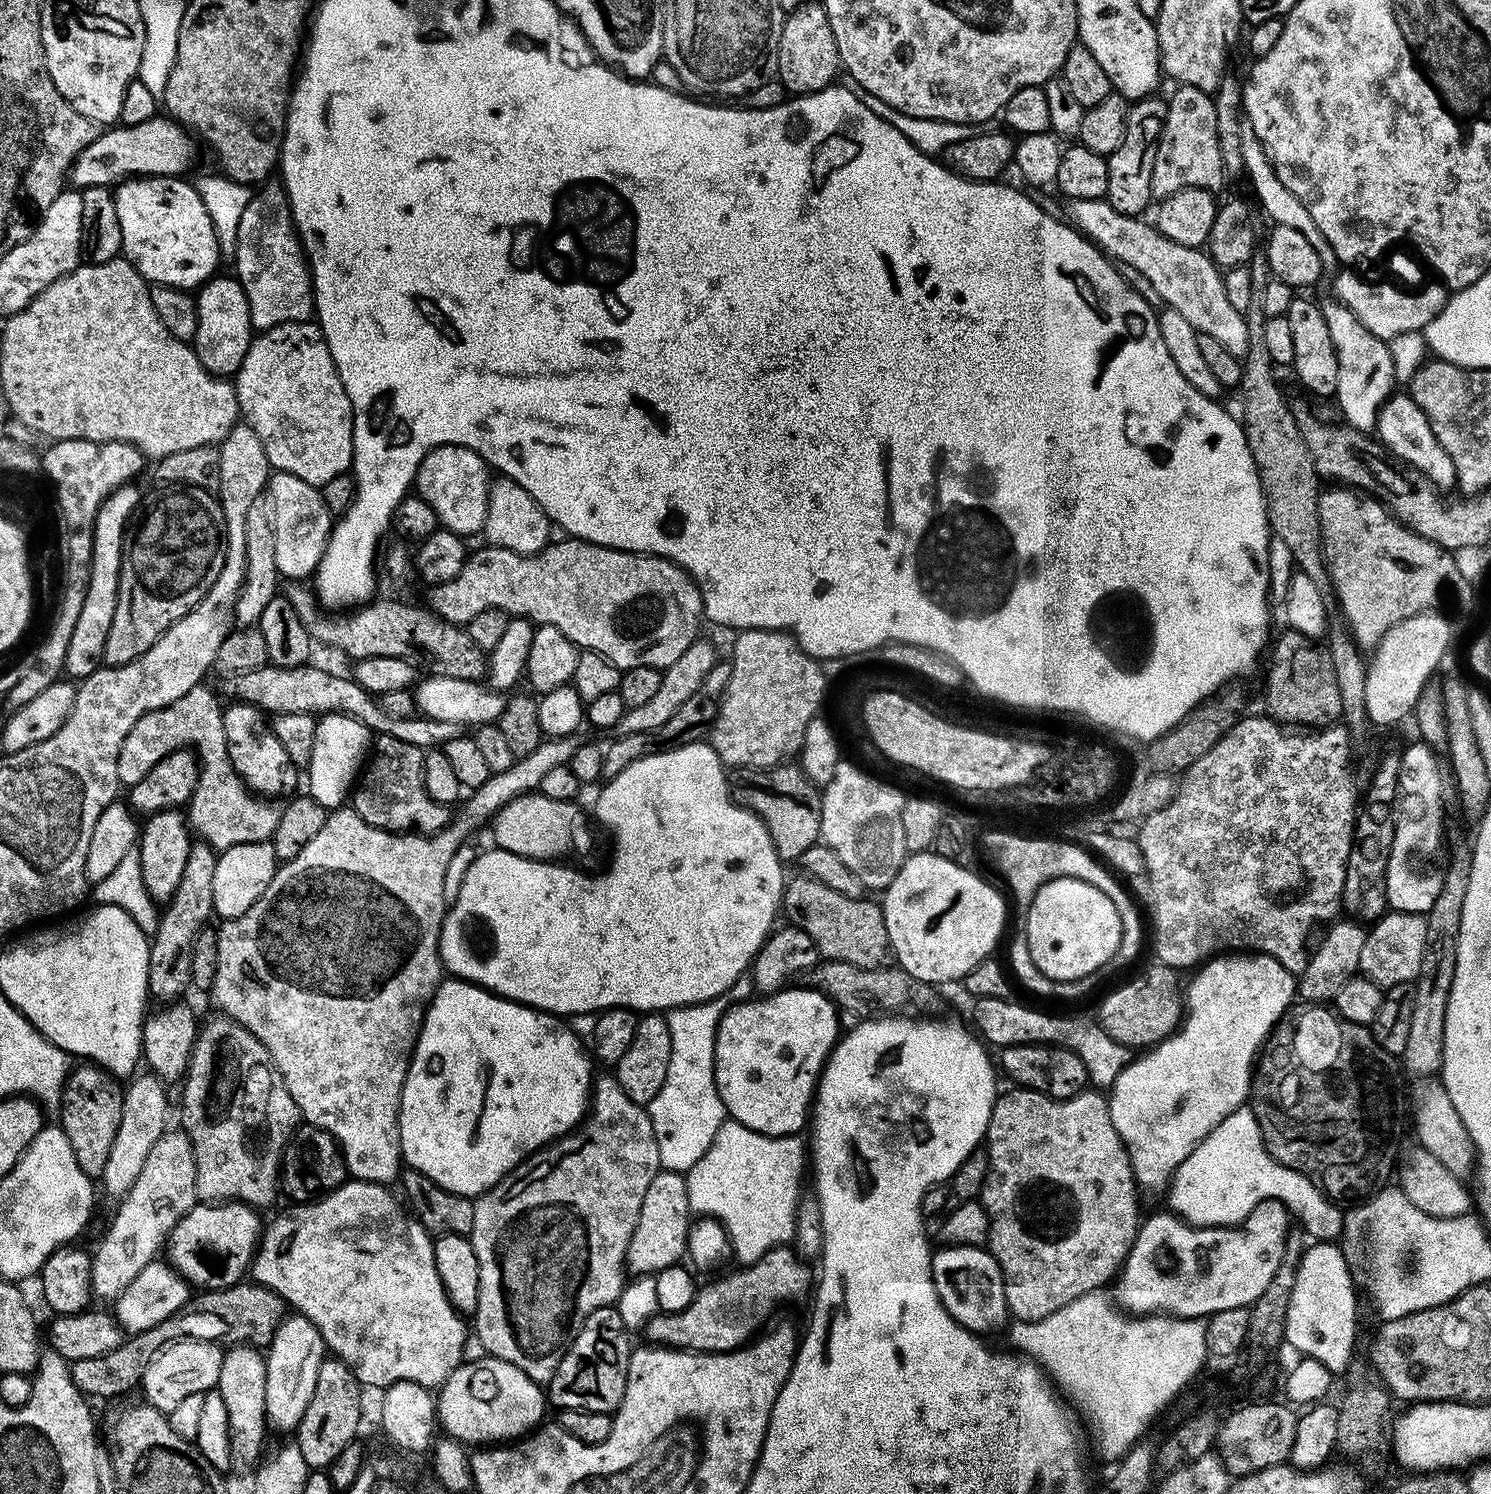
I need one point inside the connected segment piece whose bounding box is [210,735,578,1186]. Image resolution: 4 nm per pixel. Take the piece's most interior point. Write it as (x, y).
(333, 968)

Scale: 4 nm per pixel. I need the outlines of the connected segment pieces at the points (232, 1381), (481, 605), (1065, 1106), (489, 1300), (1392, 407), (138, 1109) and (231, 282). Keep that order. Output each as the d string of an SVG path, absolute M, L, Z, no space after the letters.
M247 1342L233 1344L222 1358L222 1374L218 1391L226 1402L226 1414L230 1422L230 1454L232 1468L244 1472L255 1469L261 1463L260 1451L264 1448L266 1429L266 1362L265 1353Z
M569 538L557 544L548 543L534 556L520 556L505 548L483 546L469 555L458 570L458 578L435 585L431 611L440 619L466 626L488 608L503 610L509 617L531 620L533 625L554 626L562 630L570 643L586 652L598 652L618 669L668 668L701 635L704 600L696 581L683 568L663 556L646 556L607 548L589 540Z
M1019 1086L1011 1089L1013 1092L1001 1091L997 1095L988 1131L986 1133L986 1148L988 1144L988 1173L984 1176L984 1189L978 1193L978 1199L983 1204L986 1214L990 1218L990 1234L986 1245L989 1252L998 1262L1004 1275L1004 1293L1008 1303L1009 1313L1017 1321L1041 1320L1074 1302L1074 1298L1082 1298L1087 1292L1103 1289L1104 1283L1111 1281L1124 1267L1124 1259L1132 1249L1136 1237L1136 1230L1141 1223L1140 1208L1136 1205L1138 1185L1136 1176L1132 1173L1132 1159L1128 1156L1128 1149L1120 1140L1118 1130L1114 1130L1114 1122L1110 1118L1108 1101L1099 1091L1085 1090L1069 1100L1052 1100L1043 1096L1041 1092L1032 1092L1029 1088Z
M611 1075L604 1076L595 1081L594 1087L590 1093L590 1111L587 1113L586 1119L575 1130L568 1133L566 1136L560 1137L559 1140L552 1141L551 1144L543 1147L538 1152L533 1152L523 1164L520 1164L508 1173L504 1179L498 1181L495 1186L489 1188L483 1196L477 1196L474 1200L474 1226L470 1233L470 1239L474 1246L474 1254L478 1254L478 1278L480 1285L478 1286L478 1306L474 1313L476 1319L476 1328L474 1324L474 1334L482 1340L482 1345L485 1347L487 1355L497 1360L505 1360L514 1366L518 1366L518 1370L522 1370L522 1374L526 1374L532 1381L541 1386L547 1385L551 1380L552 1375L558 1370L558 1366L562 1362L562 1358L568 1353L568 1348L574 1342L574 1338L582 1330L582 1326L586 1322L586 1318L590 1318L590 1314L594 1314L594 1310L602 1310L603 1308L610 1308L615 1305L616 1301L620 1299L621 1294L624 1293L624 1285L626 1283L626 1265L624 1259L626 1258L626 1250L630 1246L630 1238L634 1234L634 1226L638 1226L638 1214L642 1210L642 1198L646 1198L646 1189L649 1188L650 1182L654 1182L654 1178L662 1171L660 1167L660 1159L658 1158L658 1138L654 1138L654 1126L648 1117L648 1109L645 1105L636 1104L620 1089L620 1083L617 1082Z
M1393 394L1388 397L1376 416L1374 432L1380 443L1393 456L1405 460L1407 464L1414 466L1422 474L1426 474L1426 478L1430 478L1430 482L1437 488L1447 490L1447 488L1457 487L1456 471L1454 462L1450 462L1450 454L1446 454L1446 450L1442 450L1442 442L1434 438L1434 430L1430 430L1430 422L1426 414L1422 414L1418 402L1414 402L1410 394L1404 394L1404 396Z
M155 1074L147 1075L137 1075L131 1081L133 1084L124 1088L122 1122L118 1125L114 1146L110 1146L110 1158L106 1158L106 1170L102 1177L105 1190L110 1195L116 1196L115 1198L123 1198L132 1189L138 1174L142 1174L146 1154L154 1150L154 1142L158 1142L158 1138L163 1136L169 1127L168 1096L164 1093L165 1081Z
M217 274L195 293L198 306L198 330L190 341L196 357L206 371L213 376L231 377L242 366L246 350L252 344L254 329L250 322L250 306L246 302L246 290L231 275Z

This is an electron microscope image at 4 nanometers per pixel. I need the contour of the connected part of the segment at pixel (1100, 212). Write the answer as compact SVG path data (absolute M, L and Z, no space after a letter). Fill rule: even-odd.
M1078 198L1068 200L1066 206L1067 219L1081 236L1088 237L1105 256L1119 262L1125 269L1133 268L1156 291L1158 299L1165 300L1163 303L1167 307L1186 317L1186 322L1194 326L1196 333L1211 334L1217 342L1226 346L1226 350L1230 350L1230 354L1241 358L1247 354L1245 313L1234 310L1233 304L1226 298L1221 269L1207 251L1170 242L1170 238L1160 235L1149 221L1147 224L1147 219L1118 214L1107 198Z

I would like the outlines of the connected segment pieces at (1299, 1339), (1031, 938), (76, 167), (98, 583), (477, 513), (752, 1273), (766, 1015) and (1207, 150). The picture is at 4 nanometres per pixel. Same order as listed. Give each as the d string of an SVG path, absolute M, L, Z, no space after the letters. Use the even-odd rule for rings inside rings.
M1309 1243L1294 1278L1290 1310L1286 1310L1285 1341L1292 1343L1301 1357L1322 1362L1334 1374L1347 1370L1356 1344L1356 1288L1352 1279L1354 1273L1339 1243Z
M1074 876L1048 879L1035 889L1032 905L1028 908L1028 921L1024 924L1023 939L1028 942L1030 958L1043 976L1057 982L1080 982L1092 976L1120 947L1120 919L1116 903L1103 887L1080 881Z
M160 114L152 120L138 122L138 126L120 124L101 132L104 132L101 136L93 135L71 161L72 180L77 184L73 185L77 189L94 186L106 188L141 176L179 177L191 166L192 159L196 156L193 137L175 120Z
M129 482L123 484L121 488L116 488L111 494L100 503L100 509L96 515L96 521L94 522L94 534L92 535L92 559L90 561L92 569L90 570L90 578L88 579L88 589L86 590L86 602L82 602L82 614L78 614L78 622L74 626L74 634L70 637L70 646L66 646L66 660L64 662L64 672L72 678L83 678L96 671L97 668L101 667L104 659L104 647L106 646L106 634L110 634L110 626L114 622L114 606L116 605L116 599L118 598L118 582L120 581L120 567L122 566L122 554L124 553L124 537L130 527L130 521L135 517L141 503L142 495L136 489L135 483Z
M447 444L431 448L422 458L422 462L416 471L414 481L415 495L421 496L430 506L434 506L434 512L438 514L441 525L448 528L454 534L471 538L472 535L483 533L486 514L488 513L488 489L490 487L490 466L477 452L464 448L460 444Z
M795 1247L771 1248L762 1258L758 1258L758 1262L737 1267L737 1272L720 1276L717 1280L710 1281L705 1288L703 1285L697 1291L694 1302L690 1302L684 1312L660 1312L650 1317L646 1325L646 1333L648 1332L649 1338L652 1339L649 1341L656 1346L682 1348L690 1352L734 1352L749 1343L754 1334L759 1333L769 1323L767 1320L771 1318L772 1311L783 1300L800 1300L807 1292L809 1295L813 1291L814 1272L813 1269L812 1272L808 1269L808 1264L809 1261L802 1258Z
M811 986L792 987L756 998L760 1000L733 1003L716 1027L716 1088L725 1113L767 1136L805 1131L824 1061L842 1032L838 1009L823 992Z
M1179 85L1173 96L1167 97L1168 113L1164 119L1164 129L1160 141L1156 144L1154 154L1154 174L1150 178L1150 190L1153 201L1159 202L1170 194L1183 188L1204 188L1213 194L1226 184L1224 167L1222 166L1222 149L1218 146L1218 126L1216 125L1216 102L1209 93L1198 86Z

